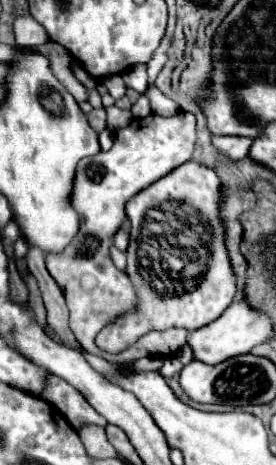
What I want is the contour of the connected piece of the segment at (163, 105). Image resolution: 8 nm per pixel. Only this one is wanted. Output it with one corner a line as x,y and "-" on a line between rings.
150,85
150,87
148,87
146,97
150,99
150,107
152,107
154,113
160,113
160,115
172,115
172,113
176,113
176,111
180,109
178,105
174,105
172,99
168,99
166,95
162,95
162,93
156,89
156,85

